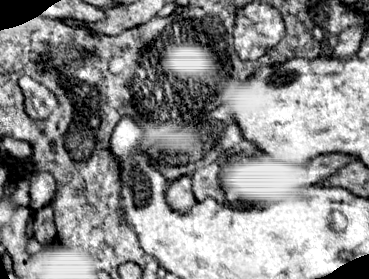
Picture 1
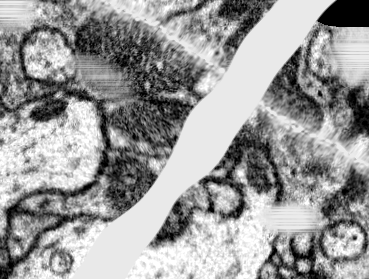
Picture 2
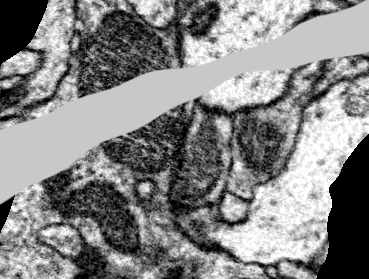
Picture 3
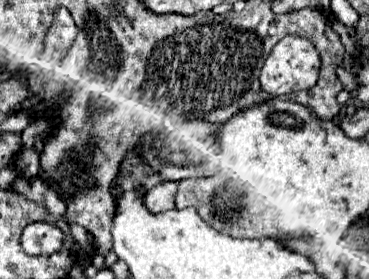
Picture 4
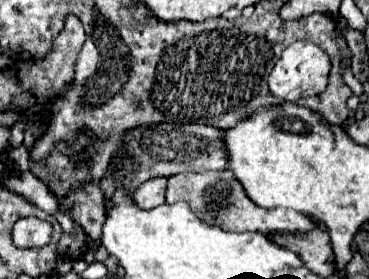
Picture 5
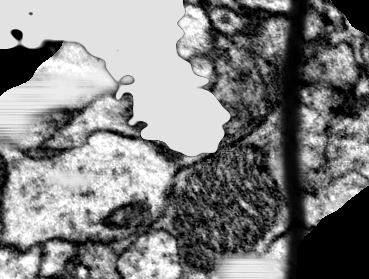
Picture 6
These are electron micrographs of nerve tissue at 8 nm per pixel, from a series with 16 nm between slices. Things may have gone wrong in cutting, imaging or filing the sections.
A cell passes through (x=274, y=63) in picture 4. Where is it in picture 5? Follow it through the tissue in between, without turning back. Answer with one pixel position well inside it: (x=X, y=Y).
(x=303, y=70)

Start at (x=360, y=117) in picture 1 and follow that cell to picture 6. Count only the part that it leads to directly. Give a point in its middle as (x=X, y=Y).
(x=108, y=189)

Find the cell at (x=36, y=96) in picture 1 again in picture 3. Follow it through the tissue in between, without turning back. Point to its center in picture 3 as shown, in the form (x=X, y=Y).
(x=66, y=239)

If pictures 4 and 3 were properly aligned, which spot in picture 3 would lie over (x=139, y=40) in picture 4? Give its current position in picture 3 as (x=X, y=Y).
(x=94, y=163)

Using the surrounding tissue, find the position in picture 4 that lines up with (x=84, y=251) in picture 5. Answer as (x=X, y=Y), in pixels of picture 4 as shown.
(x=93, y=257)

